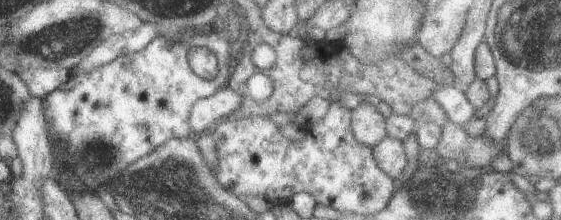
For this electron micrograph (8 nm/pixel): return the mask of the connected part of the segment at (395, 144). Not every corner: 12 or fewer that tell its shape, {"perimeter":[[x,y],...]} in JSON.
{"perimeter":[[385,136],[372,149],[377,167],[392,180],[407,157],[401,142]]}

